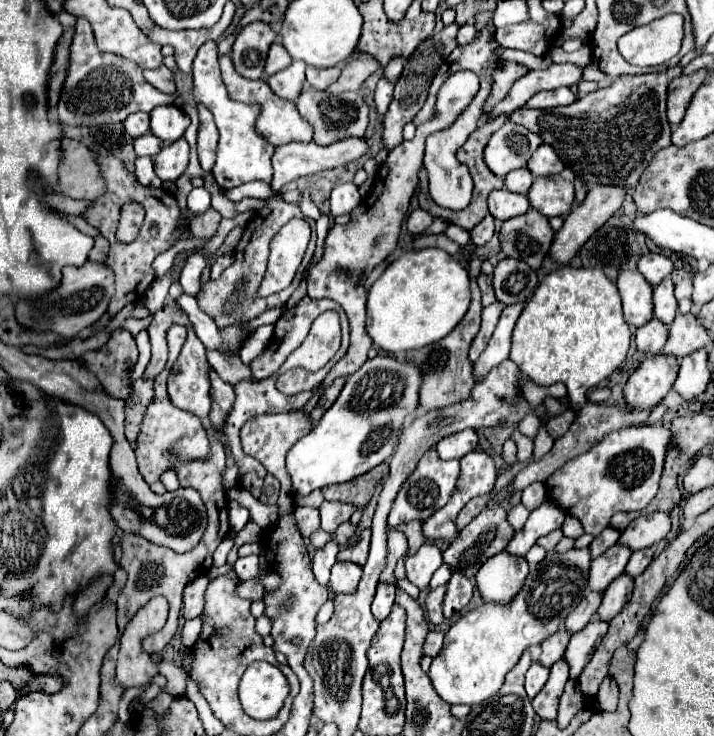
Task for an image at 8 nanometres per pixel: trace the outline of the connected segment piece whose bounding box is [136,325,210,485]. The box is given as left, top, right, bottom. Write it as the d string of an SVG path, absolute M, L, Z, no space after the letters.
M174 325L170 327L168 331L168 347L170 347L170 357L168 357L168 363L166 363L166 369L156 377L156 383L154 383L154 391L156 391L156 397L154 401L148 405L146 409L146 415L144 415L144 421L142 421L142 429L140 429L140 437L138 437L138 447L136 447L136 459L138 459L138 469L144 477L144 481L148 485L152 483L158 483L160 481L160 475L164 471L170 471L172 467L172 457L178 459L178 461L196 461L196 459L208 459L210 457L210 441L208 441L208 435L206 435L206 429L202 425L202 421L188 413L188 411L182 411L182 409L176 409L170 399L168 399L168 393L166 393L166 377L168 377L168 371L172 367L172 363L176 361L182 345L186 341L186 327L182 325Z

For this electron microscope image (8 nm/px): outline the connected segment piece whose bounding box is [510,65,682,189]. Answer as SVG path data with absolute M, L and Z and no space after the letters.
M676 65L662 73L620 75L610 87L592 91L572 105L544 111L522 107L514 111L510 119L540 135L540 139L556 151L566 169L586 185L598 183L634 189L650 159L660 149L672 145L666 119L666 89L668 81L680 73L682 67Z

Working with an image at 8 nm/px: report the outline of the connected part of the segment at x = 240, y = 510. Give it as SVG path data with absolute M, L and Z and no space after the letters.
M230 501L228 505L230 511L230 523L232 523L232 531L240 531L246 523L248 523L248 511L238 503L238 501Z

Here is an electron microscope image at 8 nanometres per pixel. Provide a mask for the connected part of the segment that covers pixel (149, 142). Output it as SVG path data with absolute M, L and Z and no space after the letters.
M146 133L146 135L138 137L138 139L134 139L134 149L136 149L138 157L144 157L144 155L154 157L162 149L162 145L164 143L156 135L152 135L152 133Z

